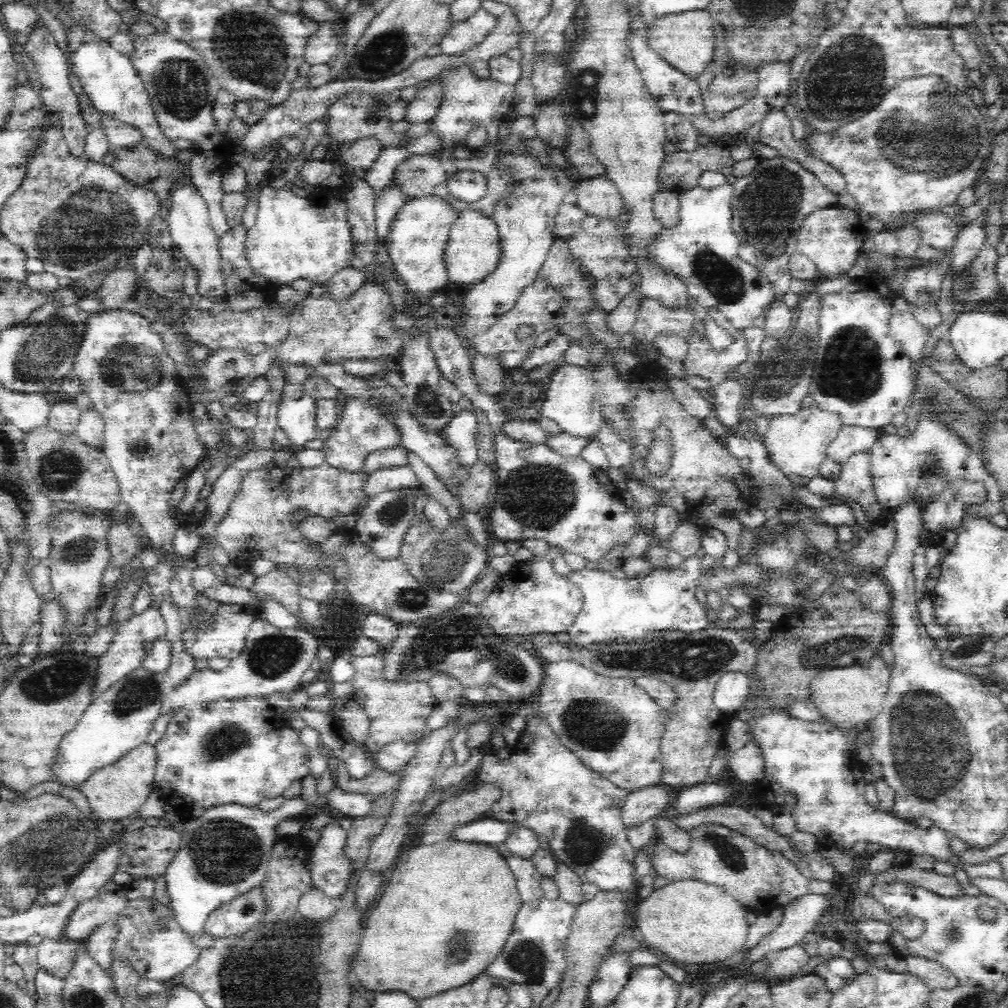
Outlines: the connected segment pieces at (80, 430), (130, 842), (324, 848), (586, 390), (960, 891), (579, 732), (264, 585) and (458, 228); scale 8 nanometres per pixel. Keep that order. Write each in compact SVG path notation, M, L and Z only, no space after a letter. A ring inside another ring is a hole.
M82 392L74 398L81 413L77 422L75 433L88 445L98 447L102 450L104 417L96 411L90 397Z
M159 824L156 826L145 825L139 829L123 833L118 841L122 841L122 845L124 845L124 854L118 862L117 870L127 872L132 876L132 880L140 877L152 877L154 879L153 898L164 906L168 906L170 898L164 874L170 861L176 856L177 850L180 848L180 840L180 831L177 832L171 826L161 827Z
M330 819L319 830L319 834L315 834L315 837L320 837L320 842L311 844L303 864L311 878L311 884L326 891L334 902L345 891L351 875L351 866L341 854L346 832L340 828L337 820Z
M564 363L564 365L558 366L552 372L548 387L543 390L543 393L541 416L554 420L563 433L593 439L598 435L603 420L598 405L595 378L588 368L578 366L576 363Z
M893 866L880 876L874 878L874 883L885 883L890 879L906 879L912 885L918 885L934 894L946 898L962 898L966 896L966 890L962 888L962 883L958 882L954 876L944 876L930 870L923 870L912 866Z
M576 661L543 664L542 686L534 700L543 718L554 729L556 737L594 771L610 779L614 786L633 791L661 780L662 764L660 745L665 726L670 718L648 696L648 693L631 678L610 678L587 669Z
M273 568L257 577L254 586L249 588L249 593L260 601L276 600L292 615L297 615L302 599L297 586L284 568Z
M477 210L462 211L450 227L443 254L449 283L467 287L482 282L495 269L500 253L495 220Z

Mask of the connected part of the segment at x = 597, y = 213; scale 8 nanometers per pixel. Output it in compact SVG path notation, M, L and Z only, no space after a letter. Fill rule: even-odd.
M606 176L583 180L580 179L574 189L578 197L576 205L580 210L583 210L583 213L586 214L587 217L592 216L596 218L616 219L620 214L620 210L622 210L623 200L621 194Z

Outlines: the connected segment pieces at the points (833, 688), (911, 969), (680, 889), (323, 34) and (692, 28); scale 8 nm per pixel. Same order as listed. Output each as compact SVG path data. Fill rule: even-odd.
M874 656L864 664L826 669L818 673L809 684L809 700L818 709L821 720L847 729L865 726L880 714L889 687L891 669L881 656Z
M906 957L906 965L908 965L907 973L920 978L930 991L936 988L951 990L959 986L957 977L954 974L951 974L946 968L932 960Z
M695 880L672 881L656 889L647 898L637 900L634 907L634 932L650 948L656 948L680 965L712 964L732 958L744 952L749 924L746 907L734 900L721 886Z
M320 24L316 33L310 36L305 48L305 62L310 66L318 64L331 64L337 51L340 41L332 32L330 24Z
M706 9L670 14L648 26L646 43L678 73L696 80L706 71L714 57L714 24L713 16Z

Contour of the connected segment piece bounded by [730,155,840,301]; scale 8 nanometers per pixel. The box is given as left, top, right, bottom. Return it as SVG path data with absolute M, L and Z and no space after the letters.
M778 155L772 159L759 158L758 166L742 178L738 178L732 184L732 228L739 238L738 254L744 261L752 264L770 282L773 296L782 300L784 294L791 288L793 282L789 271L789 258L797 251L797 232L802 226L807 214L818 210L820 207L839 205L840 195L826 189L816 175L812 174L800 162Z

